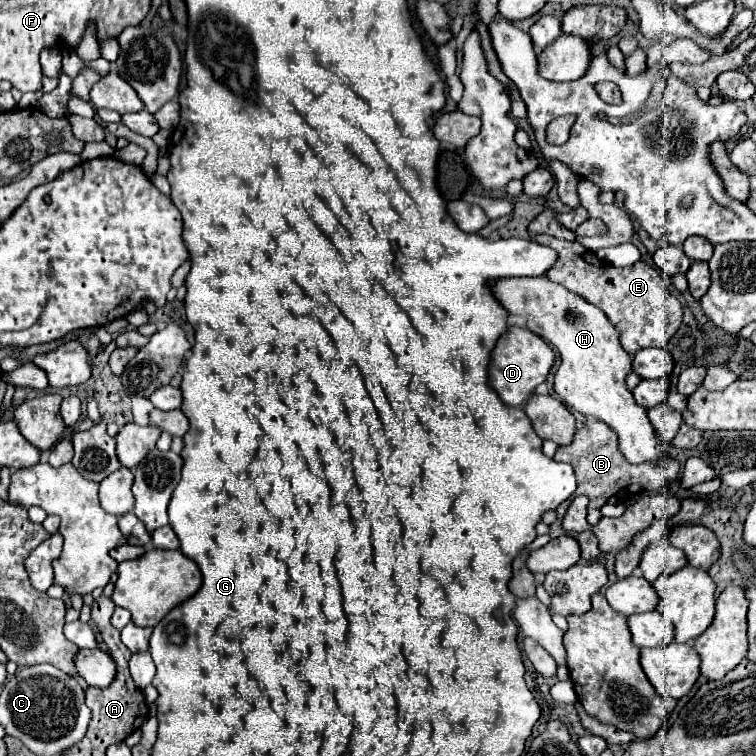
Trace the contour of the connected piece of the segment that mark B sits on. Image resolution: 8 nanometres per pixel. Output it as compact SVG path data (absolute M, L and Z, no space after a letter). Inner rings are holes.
M588 419L584 423L584 427L576 431L574 441L570 445L558 447L554 459L570 463L574 467L578 489L569 499L558 505L558 509L556 509L558 519L550 525L550 537L552 539L566 533L560 523L562 523L562 517L566 513L566 507L569 507L575 497L585 495L590 499L590 503L588 503L588 523L590 523L590 527L594 527L600 521L600 507L602 505L606 505L606 503L626 503L630 495L638 495L644 489L668 487L676 481L676 477L680 473L680 463L672 461L670 457L656 459L656 461L646 461L646 463L638 463L638 465L628 463L626 457L622 457L622 453L618 449L618 435L606 423L602 423L598 419ZM666 465L672 465L674 469L662 469Z

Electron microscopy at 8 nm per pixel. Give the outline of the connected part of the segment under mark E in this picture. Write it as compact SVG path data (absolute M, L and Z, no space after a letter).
M536 235L534 239L540 245L548 245L558 251L558 261L546 273L548 279L564 285L568 291L582 295L586 301L602 309L610 323L618 329L622 349L628 355L634 355L646 347L656 347L662 341L668 343L668 339L678 331L682 323L682 305L672 293L670 283L662 279L660 273L648 263L638 261L632 267L618 269L600 261L578 241L562 241L550 235Z

